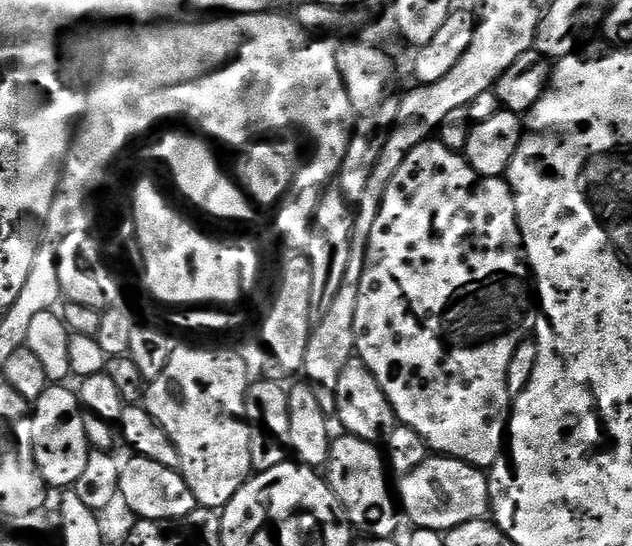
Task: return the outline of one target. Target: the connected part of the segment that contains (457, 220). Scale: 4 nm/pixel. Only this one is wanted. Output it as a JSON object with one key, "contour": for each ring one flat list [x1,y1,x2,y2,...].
{"contour":[[429,141,418,145,414,149,410,149,410,157,406,157,406,161,402,161,401,167,398,168,398,173,394,173,394,177,390,180,390,185,386,185,386,197,382,197,382,209,378,209,378,217,374,221,374,229,370,232,370,245,366,249,366,269,362,269,362,285,358,285,358,306,354,312,356,355,364,362,366,369,370,369,370,373,374,373,374,381,378,381,378,385,382,385,382,393,386,393,386,397,394,409,397,420,405,423,410,429,422,433,422,437,428,442,429,448,433,452,446,455,449,459,461,459,481,469,490,469,494,466,497,459,501,458,502,452,506,447,508,416,514,398,509,393,508,386,506,385,506,373,510,369,510,357,514,357,514,349,518,349,518,345,522,345,522,341,529,338,535,332,537,326,538,296,534,290,534,280,524,254,524,242,520,236,520,226,518,225,516,206,514,205,514,193,508,187,507,178,491,179,485,175,478,174,461,152,452,151,446,144,439,141]]}

